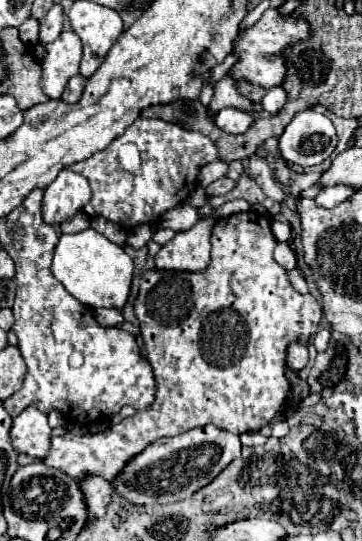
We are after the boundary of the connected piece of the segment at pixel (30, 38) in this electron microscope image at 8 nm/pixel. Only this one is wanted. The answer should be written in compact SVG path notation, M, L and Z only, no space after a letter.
M29 17L21 27L19 27L19 37L21 37L21 41L25 43L25 45L35 45L35 43L39 43L39 21L37 19L33 19L33 17Z

